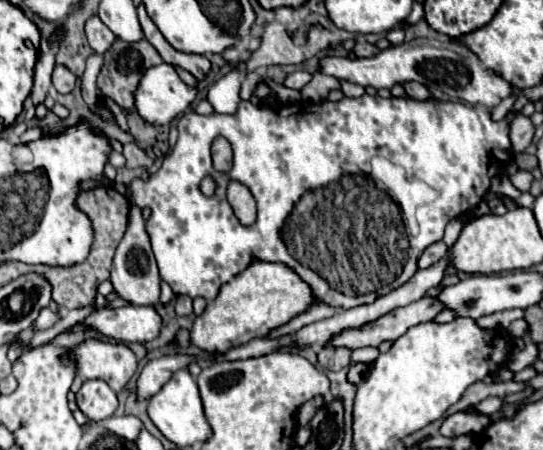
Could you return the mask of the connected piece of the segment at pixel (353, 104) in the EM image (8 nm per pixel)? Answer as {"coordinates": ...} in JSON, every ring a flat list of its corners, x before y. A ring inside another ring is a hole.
{"coordinates":[[360,96,360,98,344,98,340,102,320,102,320,104,288,104,282,108,268,108,268,106,254,106,252,102,240,102,238,110,234,114,210,114,200,116,194,110,184,114,178,120,178,140,172,148,172,152,164,158,160,170,152,174,146,182,134,180,130,182,130,196,132,202,138,206,148,206,152,210,148,218,146,232,150,236,152,252,156,256,160,278,170,284,174,294,186,294,190,298,202,296,208,302,212,302,218,296,218,290,222,284,230,282,236,274,246,270,252,262,272,262,272,264,284,264,292,268,312,290,312,302,314,304,328,304,332,308,354,308,360,304,370,302,368,296,342,296,340,292,334,292,326,280,316,272,310,272,310,268,302,268,302,264,294,264,290,256,286,256,286,246,280,238,279,231,285,219,292,211,294,200,302,196,306,190,327,186,330,182,338,180,344,172,344,164,366,164,374,156,388,158,390,162,402,166,406,170,406,176,410,180,422,180,428,186,432,186,438,192,438,198,430,204,422,204,416,208,416,220,418,220,418,232,410,236,410,260,406,262,406,268,400,276,392,280,392,290,406,284,418,270,418,258,420,254,434,242,440,242,444,236,444,228,452,218,462,216,466,210,474,210,476,204,488,194,492,176,498,176,504,170,506,160,512,160,510,156,510,140,508,140,508,124,512,120,512,114,508,114,502,122,492,122,488,110,478,110,476,106,462,104,462,102,438,102,438,100,426,100,418,102,412,98,380,98,380,96],[216,136,224,136,234,150,234,166,230,172,218,172,212,166,210,160,210,144],[492,150,504,152,504,160],[212,176,216,182,214,196,204,196,200,192,202,178],[228,180,238,180,254,194,258,202,258,218,252,226,242,226,238,218,232,212,232,206,226,200,226,184]]}

